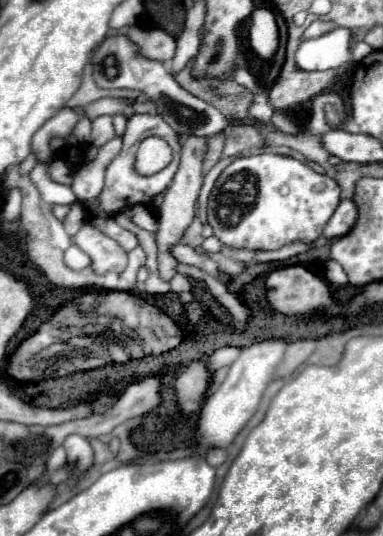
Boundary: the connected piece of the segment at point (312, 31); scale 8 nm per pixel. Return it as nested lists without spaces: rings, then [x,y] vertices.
[[[316,20],[316,22],[312,22],[312,24],[310,24],[310,26],[304,30],[304,34],[302,34],[302,40],[308,40],[308,38],[318,38],[318,36],[322,36],[322,34],[330,32],[334,26],[336,26],[334,22]]]

